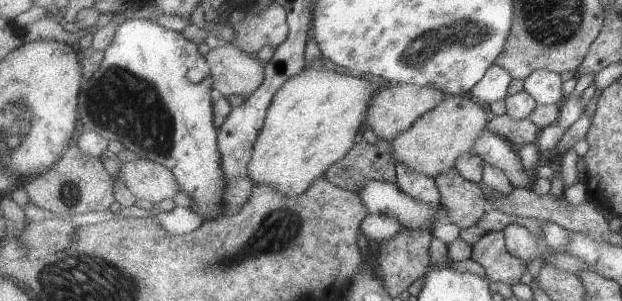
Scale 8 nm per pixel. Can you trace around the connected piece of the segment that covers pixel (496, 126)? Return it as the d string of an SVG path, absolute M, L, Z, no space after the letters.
M507 113L503 116L495 116L489 122L487 128L492 133L508 139L516 147L530 145L530 143L535 145L541 135L540 127L532 123L530 118L523 120L512 119Z

